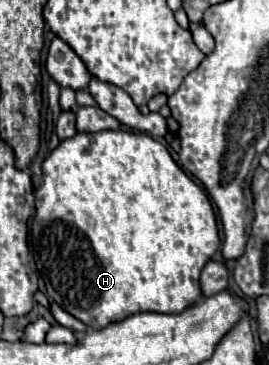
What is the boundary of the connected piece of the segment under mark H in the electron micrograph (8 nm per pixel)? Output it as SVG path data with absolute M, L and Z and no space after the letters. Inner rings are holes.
M99 131L99 133L77 133L75 137L61 141L59 147L43 161L43 185L35 191L35 209L37 213L31 225L31 251L37 261L39 275L45 281L47 295L61 309L65 309L85 325L103 329L107 327L107 323L117 323L119 319L131 317L139 311L179 313L203 297L199 285L201 271L221 245L217 219L205 191L181 171L181 167L171 159L169 151L151 135L133 133L133 131Z

